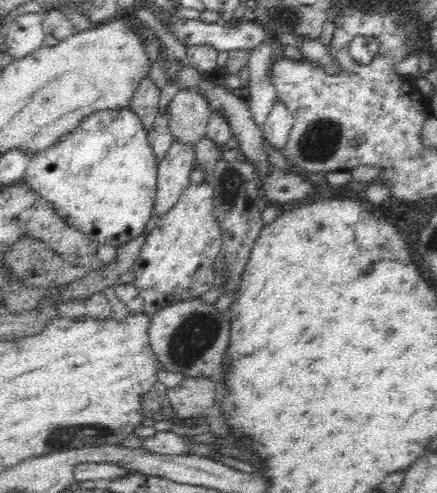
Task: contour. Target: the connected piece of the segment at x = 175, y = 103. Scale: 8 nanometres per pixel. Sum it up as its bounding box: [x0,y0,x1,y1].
[166,89,212,146]

